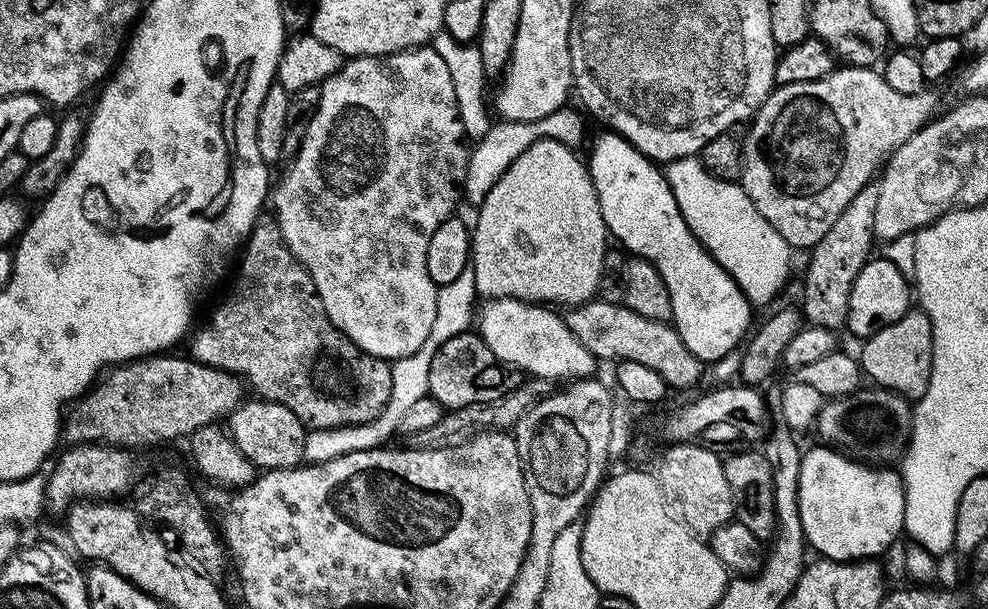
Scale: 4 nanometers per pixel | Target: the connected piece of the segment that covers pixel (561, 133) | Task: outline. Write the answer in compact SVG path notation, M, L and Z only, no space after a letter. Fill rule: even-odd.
M565 106L554 110L554 114L546 114L546 118L534 122L514 122L513 120L500 120L493 123L488 133L475 141L474 147L468 153L468 169L462 189L462 196L465 201L469 200L472 206L478 206L483 202L484 195L506 174L506 170L534 142L539 140L557 140L569 146L577 146L584 140L584 120L572 109L572 106Z

